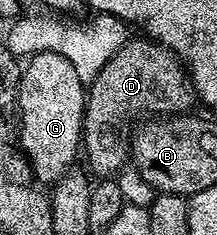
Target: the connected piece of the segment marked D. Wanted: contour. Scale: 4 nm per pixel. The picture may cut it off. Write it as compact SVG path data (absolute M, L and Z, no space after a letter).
M130 38L88 86L84 117L84 160L86 156L85 167L98 178L117 177L117 172L131 159L128 141L137 112L186 114L196 104L192 81L177 55L156 40L138 39L142 40Z

